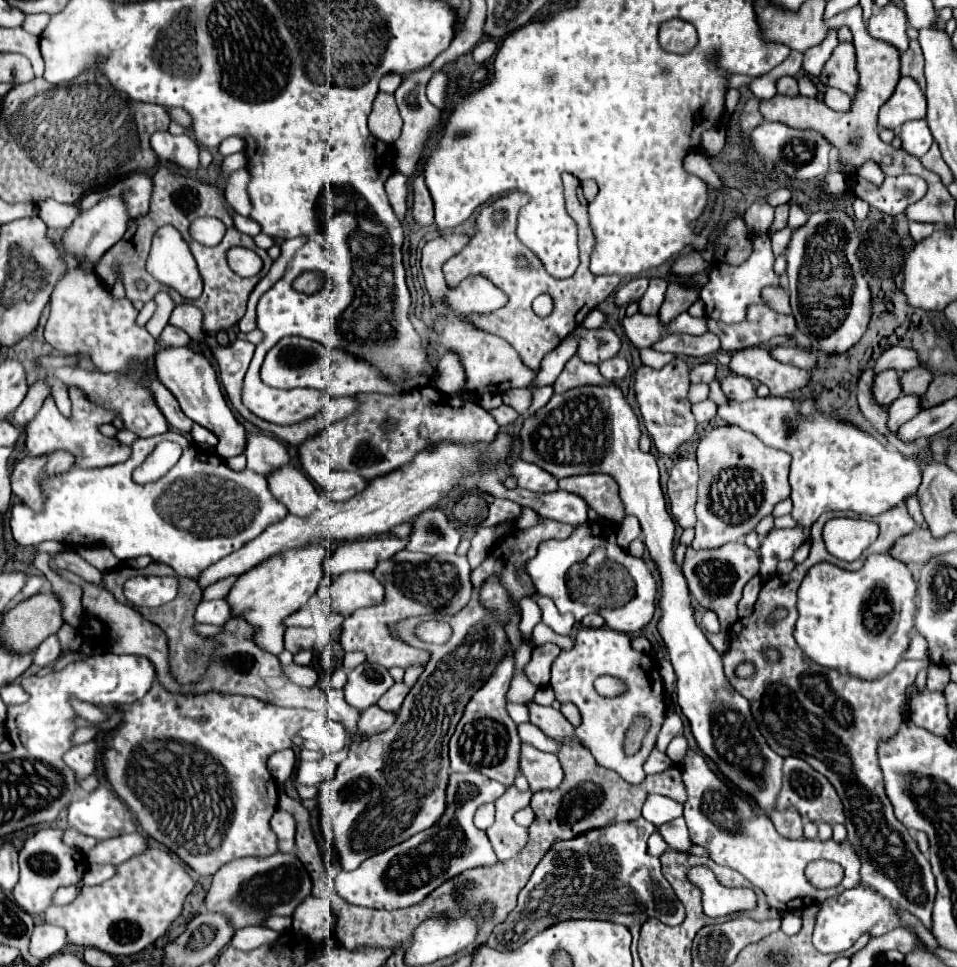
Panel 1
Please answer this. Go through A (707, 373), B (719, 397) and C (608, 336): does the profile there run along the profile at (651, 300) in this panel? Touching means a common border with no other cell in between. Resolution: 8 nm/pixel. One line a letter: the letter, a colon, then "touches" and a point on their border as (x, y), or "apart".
A: apart
B: apart
C: apart

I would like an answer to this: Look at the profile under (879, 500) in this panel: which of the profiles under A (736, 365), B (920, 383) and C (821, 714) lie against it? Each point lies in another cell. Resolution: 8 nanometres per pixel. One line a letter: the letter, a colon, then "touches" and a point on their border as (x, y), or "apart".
A: touches (780, 396)
B: apart
C: touches (886, 510)

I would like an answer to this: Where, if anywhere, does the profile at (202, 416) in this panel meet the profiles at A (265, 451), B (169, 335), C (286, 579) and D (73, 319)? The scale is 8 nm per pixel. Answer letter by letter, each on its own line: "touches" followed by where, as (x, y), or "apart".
A: touches (245, 444)
B: touches (172, 345)
C: apart
D: touches (172, 394)

